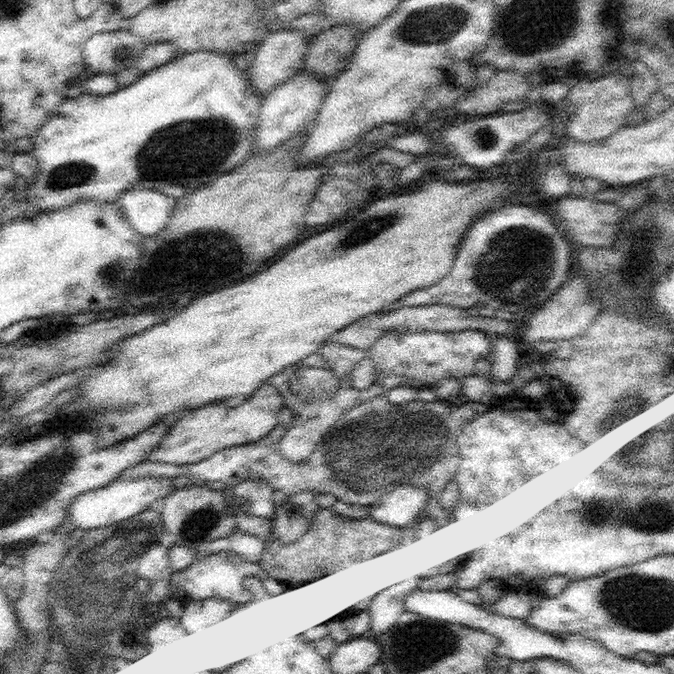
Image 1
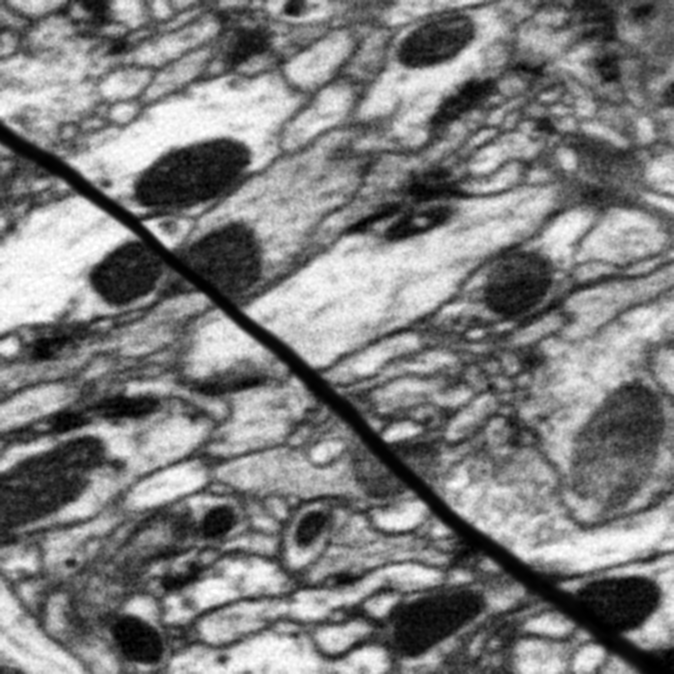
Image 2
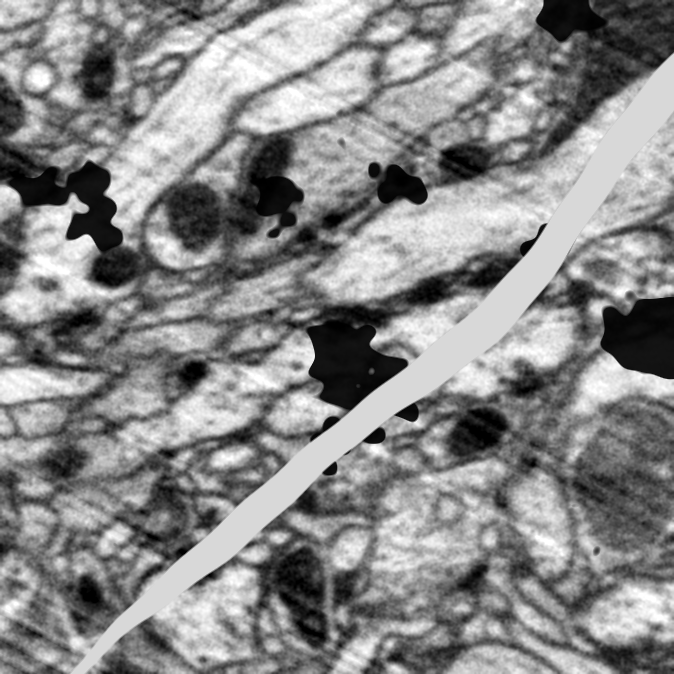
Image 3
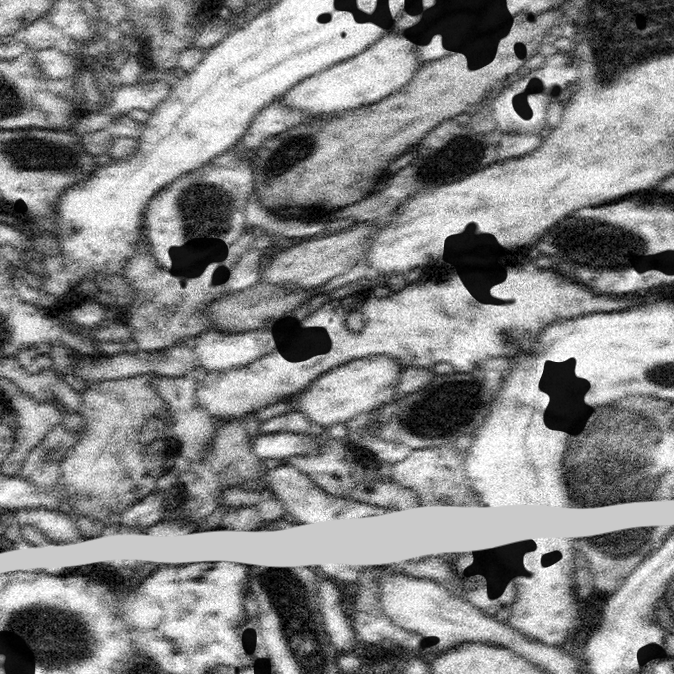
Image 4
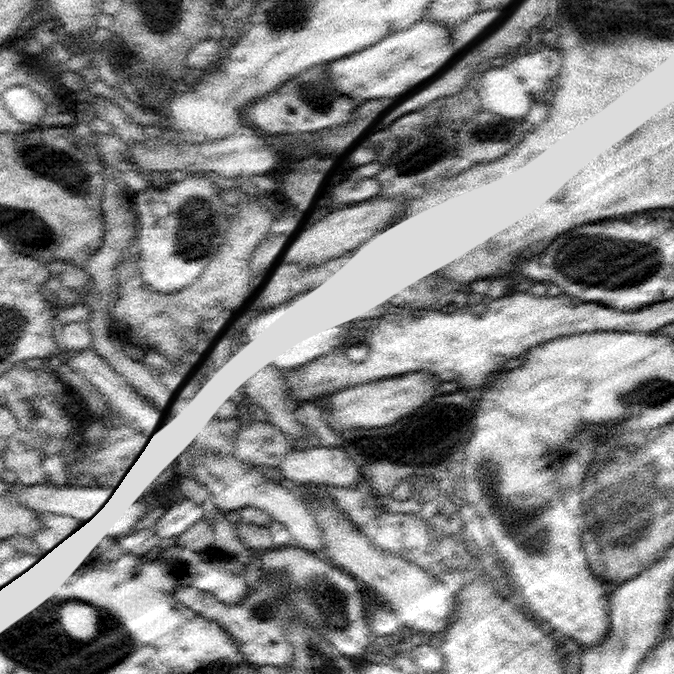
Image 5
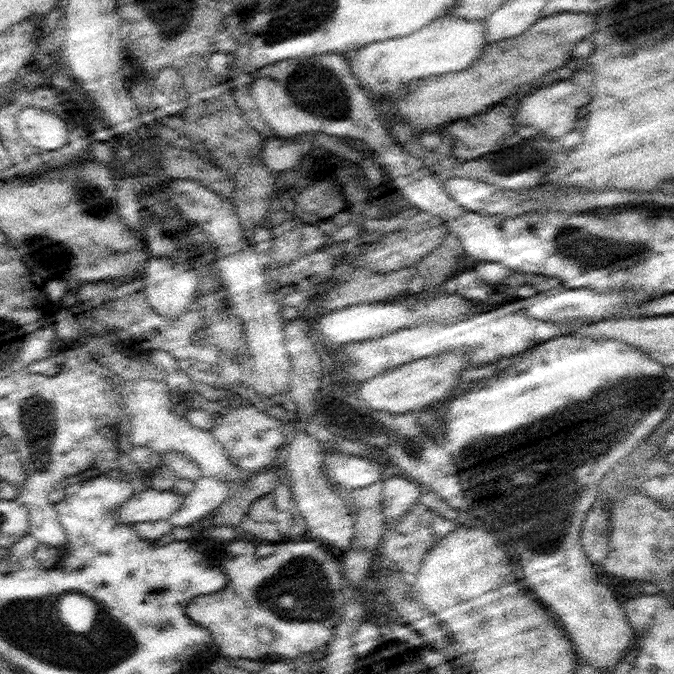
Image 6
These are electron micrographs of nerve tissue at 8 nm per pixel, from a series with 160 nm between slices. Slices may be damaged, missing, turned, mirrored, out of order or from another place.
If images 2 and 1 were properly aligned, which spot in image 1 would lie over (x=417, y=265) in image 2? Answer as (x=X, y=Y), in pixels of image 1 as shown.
(x=422, y=243)

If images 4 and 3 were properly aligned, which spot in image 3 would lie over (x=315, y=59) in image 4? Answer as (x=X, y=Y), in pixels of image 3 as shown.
(x=308, y=55)

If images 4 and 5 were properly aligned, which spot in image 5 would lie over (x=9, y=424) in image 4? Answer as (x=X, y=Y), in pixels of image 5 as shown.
(x=2, y=433)

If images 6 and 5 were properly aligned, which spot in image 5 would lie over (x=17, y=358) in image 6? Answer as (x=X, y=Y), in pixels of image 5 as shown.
(x=7, y=344)

